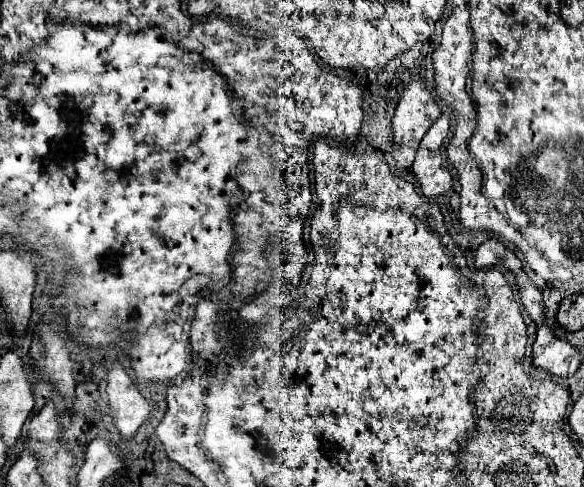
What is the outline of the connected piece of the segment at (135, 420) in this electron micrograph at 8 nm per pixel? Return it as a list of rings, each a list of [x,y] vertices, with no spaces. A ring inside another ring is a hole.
[[[115,364],[109,372],[107,384],[109,404],[111,404],[111,418],[119,430],[121,440],[129,442],[137,434],[137,428],[147,420],[151,406],[125,372],[123,366]]]

